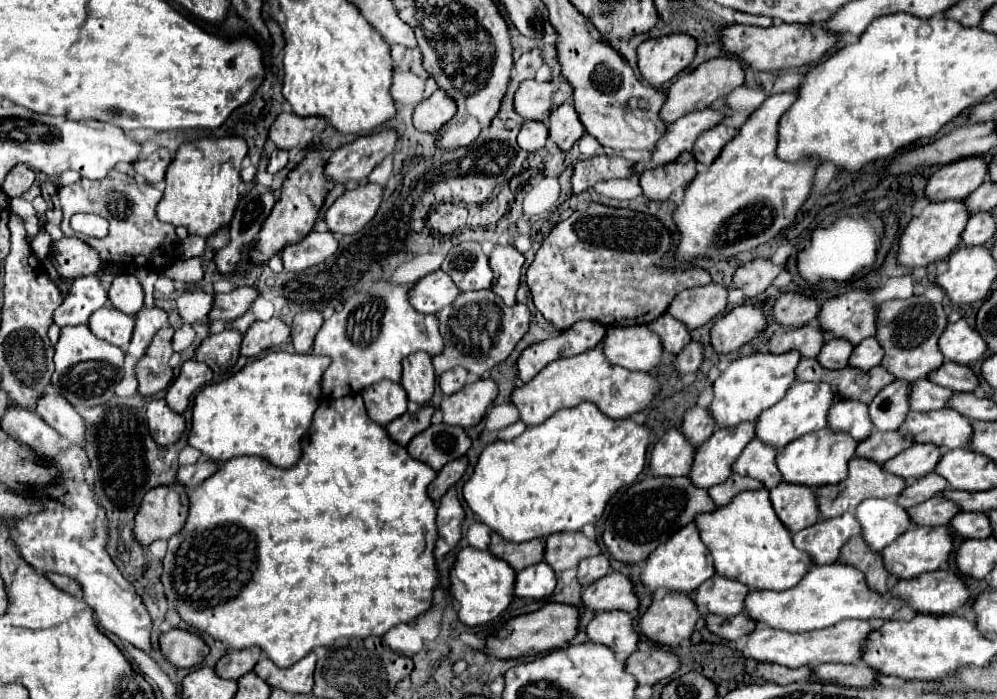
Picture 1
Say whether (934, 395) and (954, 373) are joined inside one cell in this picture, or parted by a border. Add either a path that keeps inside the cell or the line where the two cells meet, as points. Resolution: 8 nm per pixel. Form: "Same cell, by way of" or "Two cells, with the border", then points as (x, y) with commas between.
Two cells, with the border (928, 379), (931, 380), (931, 382), (938, 384), (939, 386), (950, 388), (951, 390), (954, 390), (956, 393)

